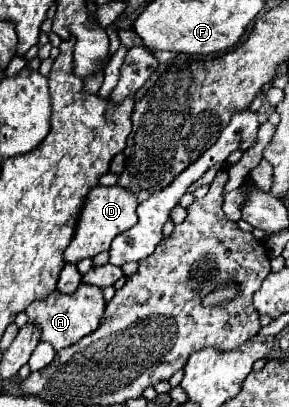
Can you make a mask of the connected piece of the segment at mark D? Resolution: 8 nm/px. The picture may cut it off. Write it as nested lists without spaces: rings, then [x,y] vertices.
[[[94,186],[88,192],[86,202],[84,202],[84,206],[80,210],[74,238],[72,238],[70,246],[64,250],[64,260],[76,264],[76,262],[80,262],[84,258],[94,258],[96,254],[100,254],[104,250],[110,250],[110,242],[120,232],[126,232],[128,228],[132,228],[136,224],[136,220],[138,220],[136,208],[138,208],[136,196],[126,192],[124,188],[120,188],[120,186],[110,186],[110,188]]]

